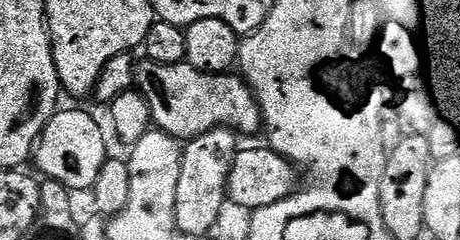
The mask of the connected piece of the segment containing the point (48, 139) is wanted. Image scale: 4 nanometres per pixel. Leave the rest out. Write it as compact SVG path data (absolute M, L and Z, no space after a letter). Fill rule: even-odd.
M64 109L54 113L41 132L35 150L36 172L42 178L58 181L70 191L92 190L95 179L99 179L99 171L103 171L107 160L105 137L91 114L84 113L81 109Z

